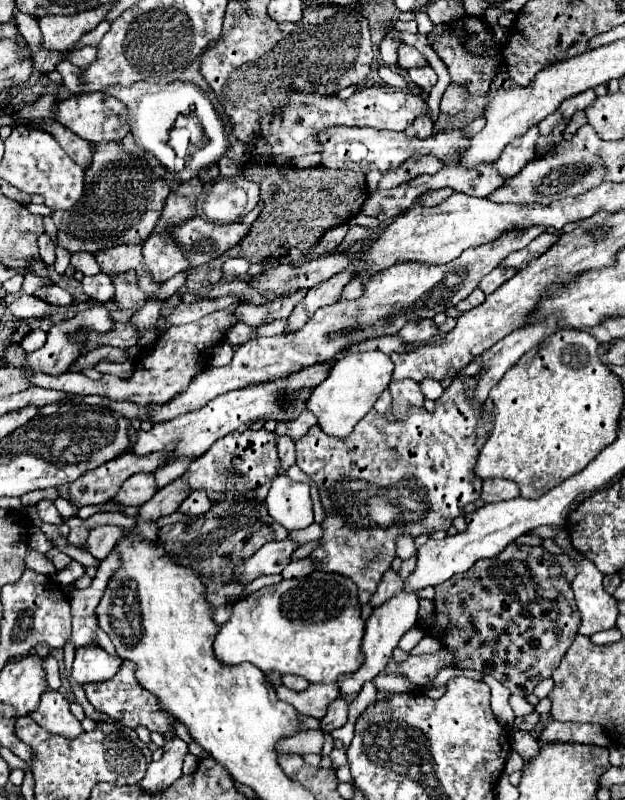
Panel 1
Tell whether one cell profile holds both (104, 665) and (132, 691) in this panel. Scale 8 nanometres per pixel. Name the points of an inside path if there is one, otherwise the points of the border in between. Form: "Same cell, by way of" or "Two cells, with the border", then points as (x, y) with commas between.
Two cells, with the border (84, 687), (86, 684), (89, 683), (99, 684), (100, 682), (110, 680), (110, 678), (113, 678), (118, 673), (118, 670), (121, 668), (123, 661)

